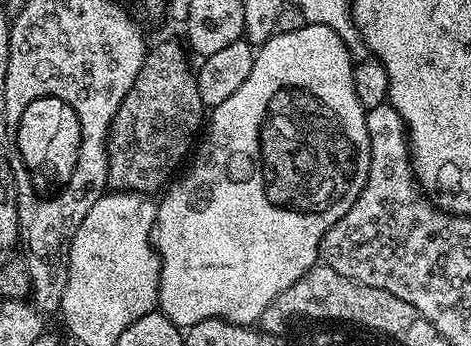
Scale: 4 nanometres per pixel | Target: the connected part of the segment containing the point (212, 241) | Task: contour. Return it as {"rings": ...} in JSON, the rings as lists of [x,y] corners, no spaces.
{"rings":[[[305,24],[298,31],[276,32],[263,46],[257,47],[248,80],[244,80],[244,84],[240,84],[240,88],[236,88],[236,93],[228,96],[224,104],[209,111],[208,121],[197,147],[198,159],[191,164],[190,171],[182,179],[179,177],[169,183],[168,189],[161,195],[162,202],[160,198],[157,203],[158,215],[152,235],[154,251],[162,265],[157,309],[173,326],[189,328],[209,318],[219,318],[237,326],[253,327],[261,319],[263,312],[280,296],[280,292],[287,290],[319,261],[318,249],[322,237],[326,235],[328,228],[336,224],[336,220],[344,216],[344,212],[348,212],[348,208],[352,208],[352,204],[356,204],[368,180],[370,141],[366,123],[367,110],[362,107],[360,100],[356,100],[356,88],[352,88],[353,71],[354,63],[350,60],[348,48],[344,48],[344,40],[340,40],[340,36],[332,32],[332,28]]]}

